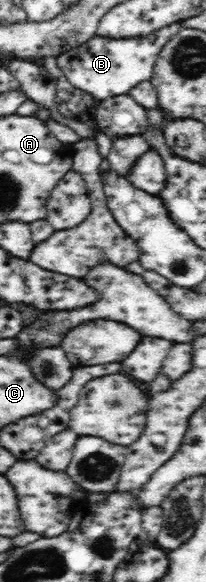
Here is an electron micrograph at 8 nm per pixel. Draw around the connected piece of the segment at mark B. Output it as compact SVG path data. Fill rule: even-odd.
M181 23L158 29L146 38L112 39L95 37L84 42L81 46L65 51L57 57L57 66L67 78L80 90L92 94L98 101L111 97L128 94L130 88L138 86L142 80L153 76L160 52L168 45L170 39L180 33Z

